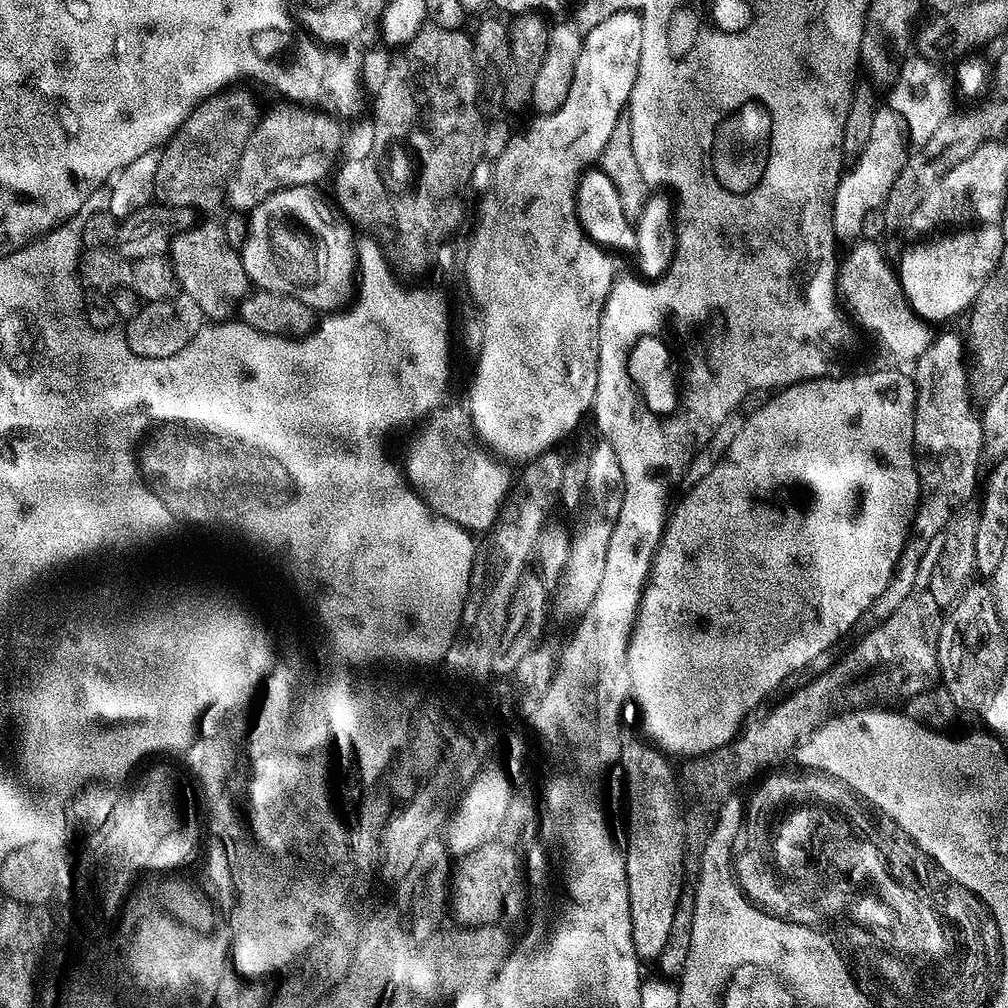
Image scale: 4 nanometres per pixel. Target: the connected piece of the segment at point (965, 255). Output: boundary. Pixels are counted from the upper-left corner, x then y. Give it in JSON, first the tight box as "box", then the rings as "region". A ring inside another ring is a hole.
{"box":[898,222,1002,321],"region":[[[984,222],[953,232],[956,232],[953,236],[925,239],[928,240],[925,244],[916,244],[899,257],[898,277],[903,298],[921,321],[948,320],[959,312],[967,313],[1000,261],[1002,230],[995,223]]]}

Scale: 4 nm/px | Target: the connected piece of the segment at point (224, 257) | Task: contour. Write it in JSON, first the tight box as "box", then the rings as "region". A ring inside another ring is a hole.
{"box":[170,224,250,316],"region":[[[200,224],[189,227],[179,234],[173,235],[170,240],[171,263],[176,269],[176,279],[182,292],[185,292],[202,311],[208,316],[224,316],[228,311],[235,309],[244,299],[250,288],[250,281],[244,268],[240,265],[240,257],[224,245],[224,236],[216,224]]]}

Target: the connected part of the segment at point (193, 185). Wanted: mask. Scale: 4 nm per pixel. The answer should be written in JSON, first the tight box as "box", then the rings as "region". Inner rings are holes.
{"box":[154,90,258,210],"region":[[[223,90],[203,100],[186,122],[159,149],[154,174],[154,197],[168,210],[199,210],[216,191],[227,185],[238,166],[253,132],[258,115],[256,108],[240,92]]]}

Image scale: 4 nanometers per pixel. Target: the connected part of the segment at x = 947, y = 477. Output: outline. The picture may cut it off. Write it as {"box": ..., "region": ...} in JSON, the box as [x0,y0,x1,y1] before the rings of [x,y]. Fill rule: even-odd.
{"box":[914,332,984,538],"region":[[[944,332],[921,351],[914,363],[916,417],[914,455],[920,473],[920,503],[914,517],[914,532],[923,538],[936,538],[948,524],[952,508],[964,504],[976,492],[976,471],[984,450],[984,421],[968,412],[970,389],[966,340],[956,332]]]}

